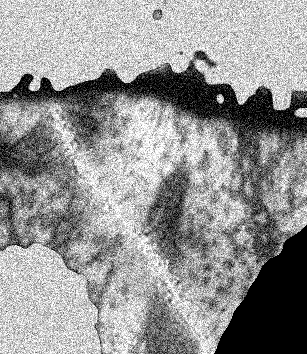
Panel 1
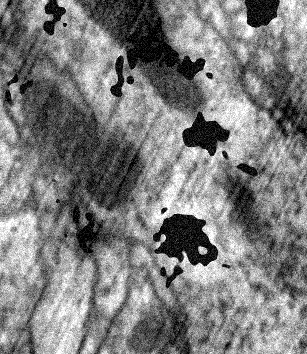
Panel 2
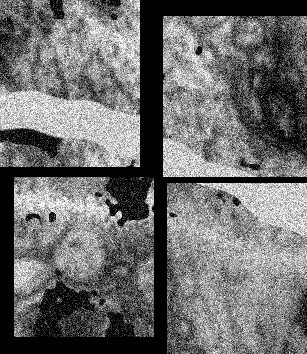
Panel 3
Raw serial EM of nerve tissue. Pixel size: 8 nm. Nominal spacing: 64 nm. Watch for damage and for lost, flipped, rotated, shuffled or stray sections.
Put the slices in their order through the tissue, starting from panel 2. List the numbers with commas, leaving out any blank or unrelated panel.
2, 1, 3

